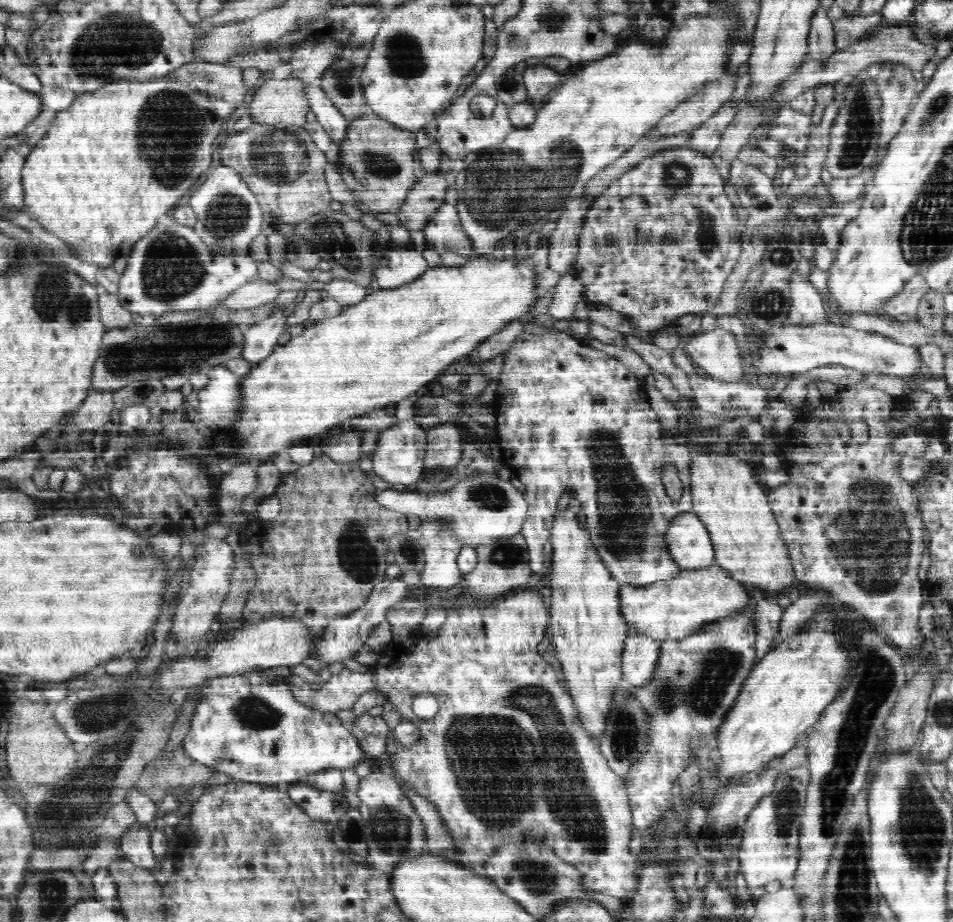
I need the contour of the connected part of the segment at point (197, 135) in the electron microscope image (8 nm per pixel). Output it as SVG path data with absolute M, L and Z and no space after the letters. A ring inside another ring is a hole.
M166 78L120 80L96 92L78 94L70 108L57 111L48 134L24 162L24 209L36 216L44 230L62 238L84 262L108 268L116 258L128 256L135 242L155 228L160 216L168 214L210 166L212 144L222 126L212 98L194 92L186 82Z

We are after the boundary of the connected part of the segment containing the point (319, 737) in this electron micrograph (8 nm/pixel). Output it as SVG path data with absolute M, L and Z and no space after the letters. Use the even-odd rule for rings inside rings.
M248 672L211 678L196 690L200 692L201 704L196 708L191 728L182 743L187 753L198 762L227 773L233 780L260 784L282 784L306 778L319 770L370 764L374 771L382 771L398 780L404 797L412 803L424 825L428 854L472 868L462 860L437 804L403 782L386 760L368 754L335 714L318 712L297 702L284 679L272 680L263 678L258 672Z

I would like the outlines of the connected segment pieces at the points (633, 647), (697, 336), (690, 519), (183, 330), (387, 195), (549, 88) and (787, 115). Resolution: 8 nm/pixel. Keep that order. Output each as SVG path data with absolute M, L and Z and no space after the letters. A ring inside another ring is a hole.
M630 627L623 651L624 684L644 684L651 677L660 641Z
M724 328L700 330L687 336L684 351L697 368L702 368L704 374L734 382L744 374L738 340L736 335Z
M693 511L674 517L668 527L667 541L671 555L686 570L715 564L715 546L708 527Z
M208 317L205 320L172 325L150 322L106 330L93 368L92 388L112 391L148 377L160 379L170 374L191 375L202 371L206 366L224 365L226 360L240 357L242 329L243 326L230 321L219 322Z
M376 113L364 115L349 121L348 138L340 152L339 164L343 180L361 200L364 213L392 212L398 214L404 206L408 192L417 184L414 168L416 150L416 133L392 126L388 120Z
M530 66L523 72L527 98L531 102L544 102L561 84L560 74L547 66Z
M786 106L772 125L771 138L784 142L788 149L795 149L801 154L808 142L812 124L813 115Z

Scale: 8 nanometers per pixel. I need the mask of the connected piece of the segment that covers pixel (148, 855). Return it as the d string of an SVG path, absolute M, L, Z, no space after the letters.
M134 822L119 839L119 846L125 852L125 855L138 866L144 868L154 868L157 864L155 854L153 853L152 830L144 822Z

